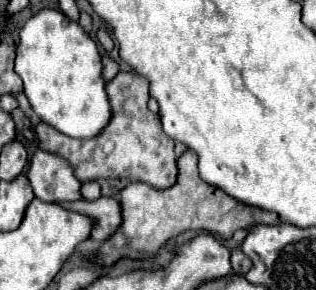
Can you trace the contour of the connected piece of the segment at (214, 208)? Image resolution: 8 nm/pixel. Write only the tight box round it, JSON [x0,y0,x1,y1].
[93,151,279,265]

